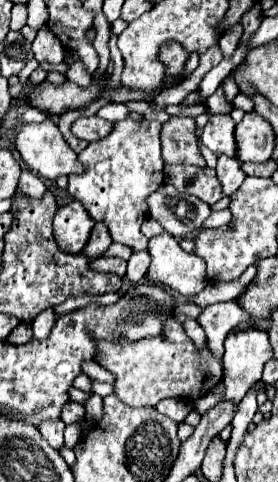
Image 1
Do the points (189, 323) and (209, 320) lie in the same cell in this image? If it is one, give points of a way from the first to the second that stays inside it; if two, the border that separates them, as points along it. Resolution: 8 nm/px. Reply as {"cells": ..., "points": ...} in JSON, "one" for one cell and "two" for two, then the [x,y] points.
{"cells":"two","points":[[197,320],[198,324],[200,324],[202,330],[204,330],[205,332],[207,338],[206,344]]}

